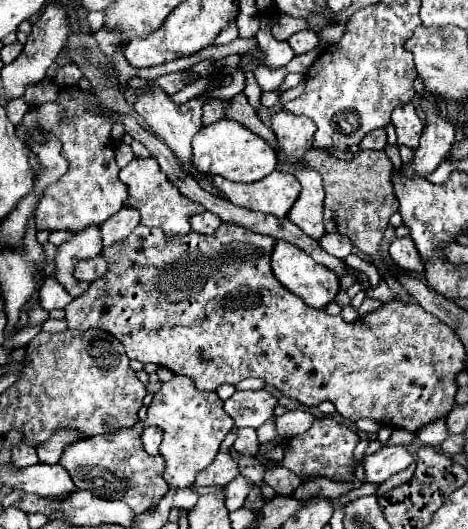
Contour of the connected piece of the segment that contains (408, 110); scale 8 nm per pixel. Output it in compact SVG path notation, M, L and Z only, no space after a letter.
M405 103L405 105L397 107L393 111L391 119L393 119L395 131L397 131L397 143L415 149L419 145L419 137L421 137L421 131L425 127L425 121L419 119L419 115L415 111L415 105Z

